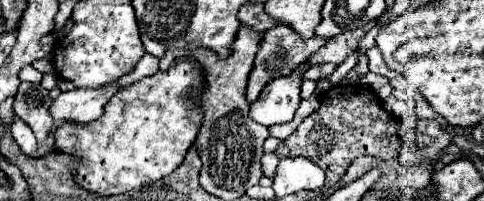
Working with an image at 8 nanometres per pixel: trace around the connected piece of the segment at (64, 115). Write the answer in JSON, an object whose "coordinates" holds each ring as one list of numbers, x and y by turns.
{"coordinates":[[113,80,99,88,75,88,71,92,63,92,53,100,53,120,59,126,61,122,77,120,81,124,93,122,101,116,103,106,109,98,119,90,119,82]]}

